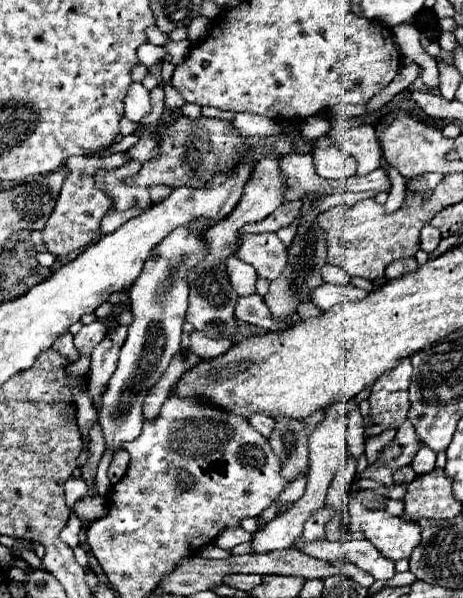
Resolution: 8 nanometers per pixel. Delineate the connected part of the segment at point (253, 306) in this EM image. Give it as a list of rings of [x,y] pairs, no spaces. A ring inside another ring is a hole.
[[[253,294],[253,296],[243,296],[237,300],[237,306],[235,306],[235,316],[237,320],[243,320],[243,322],[249,322],[249,324],[255,324],[255,326],[261,326],[265,330],[279,330],[284,328],[290,323],[293,324],[300,319],[298,313],[291,315],[286,322],[281,320],[275,320],[273,314],[269,312],[269,308],[265,306],[263,298],[259,298],[259,294]]]

